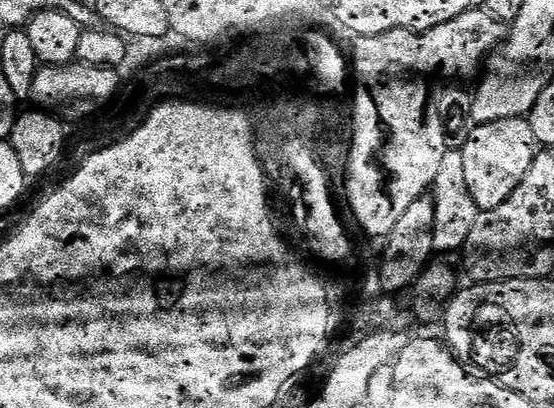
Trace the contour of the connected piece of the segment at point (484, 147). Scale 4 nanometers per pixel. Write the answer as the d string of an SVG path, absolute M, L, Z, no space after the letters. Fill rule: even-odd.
M524 116L481 122L471 128L468 139L462 143L466 182L480 209L493 210L514 192L514 188L518 188L518 184L522 184L526 172L530 172L538 153L534 128Z

